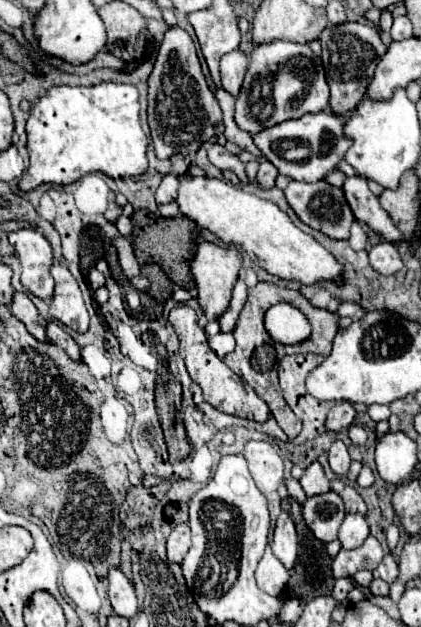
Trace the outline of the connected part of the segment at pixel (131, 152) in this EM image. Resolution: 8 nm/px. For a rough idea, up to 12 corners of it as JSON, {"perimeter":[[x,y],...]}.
{"perimeter":[[131,84],[53,86],[19,188],[147,170]]}

